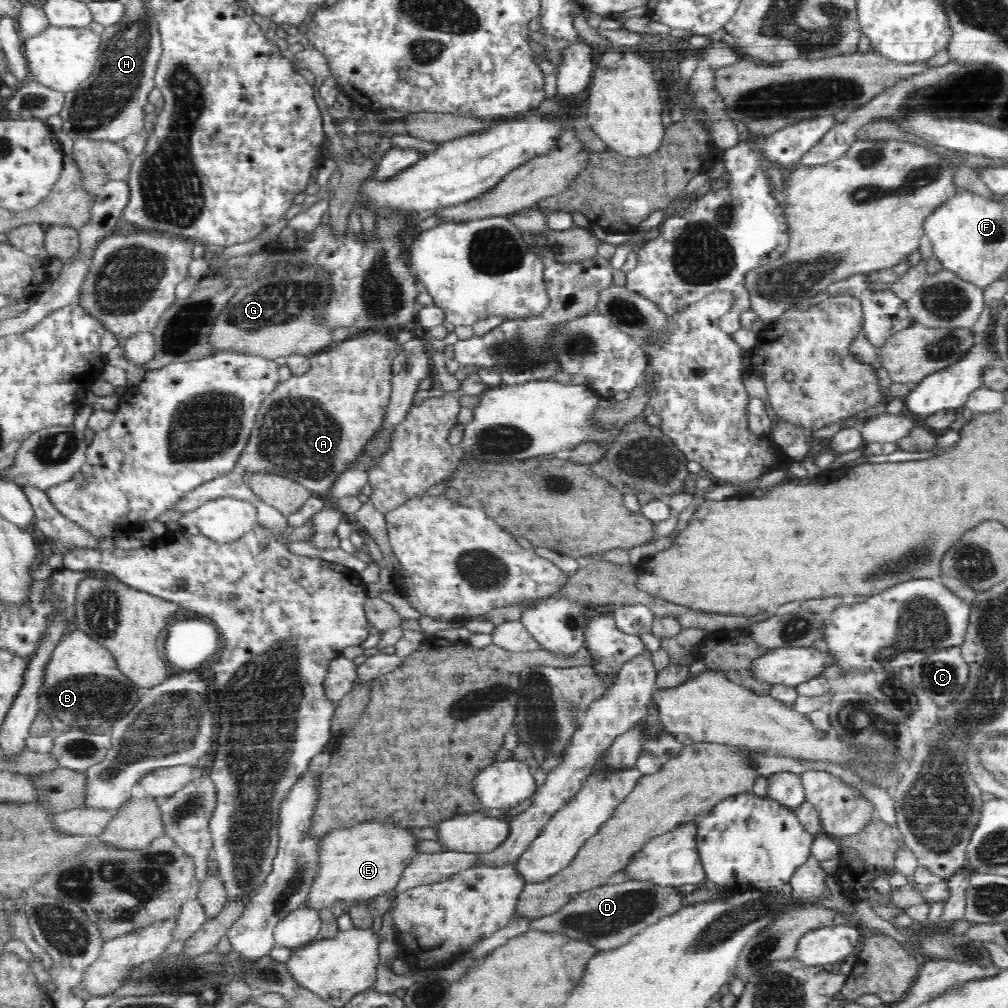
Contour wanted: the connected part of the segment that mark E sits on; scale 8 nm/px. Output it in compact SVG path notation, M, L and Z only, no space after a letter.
M373 821L329 832L319 842L319 869L310 886L306 907L319 911L330 908L338 900L346 901L352 907L392 892L399 884L404 869L420 853L415 847L419 840L412 836L411 829Z

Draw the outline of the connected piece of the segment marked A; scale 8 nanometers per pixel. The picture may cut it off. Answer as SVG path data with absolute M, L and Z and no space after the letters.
M378 331L350 335L346 340L331 346L334 348L309 355L310 370L300 376L293 374L290 379L278 382L274 392L262 402L248 444L242 450L242 456L236 462L234 470L190 490L187 496L176 502L172 510L182 513L192 512L208 500L230 496L252 503L256 507L257 523L273 534L282 534L288 526L287 518L279 510L264 504L252 492L244 482L245 475L276 474L300 483L313 494L326 494L329 491L338 476L362 456L366 444L374 436L378 436L378 430L382 428L384 422L386 408L390 404L391 380L394 375L392 360L402 351L401 344L394 340L393 333Z

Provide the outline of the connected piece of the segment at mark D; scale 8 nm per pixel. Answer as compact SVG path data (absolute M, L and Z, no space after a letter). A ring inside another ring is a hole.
M645 880L610 882L581 893L559 912L531 923L530 928L542 932L556 932L581 942L590 942L598 950L613 950L627 944L638 932L654 925L662 918L683 908L685 895L676 888L659 886Z

